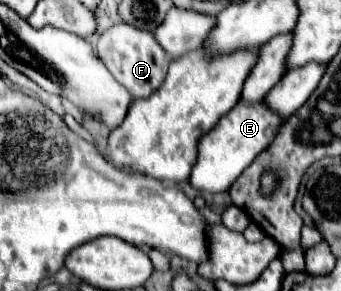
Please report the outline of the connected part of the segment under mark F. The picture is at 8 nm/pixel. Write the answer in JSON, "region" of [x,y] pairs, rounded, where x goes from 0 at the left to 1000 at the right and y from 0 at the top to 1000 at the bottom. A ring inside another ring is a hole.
{"region":[[[381,82],[328,89],[287,137],[287,192],[311,220],[323,254],[381,316],[387,337],[422,337],[481,289],[493,241],[493,186],[457,144],[446,110],[393,96]]]}

